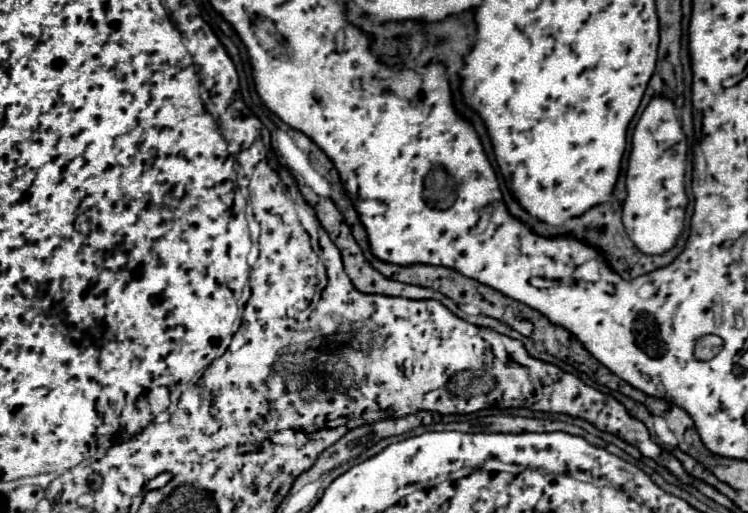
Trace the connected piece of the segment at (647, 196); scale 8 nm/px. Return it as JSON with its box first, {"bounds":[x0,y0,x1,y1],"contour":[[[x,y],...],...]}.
{"bounds":[621,96,687,254],"contour":[[[653,96],[649,100],[649,104],[645,106],[645,110],[643,110],[641,118],[637,120],[633,134],[631,134],[631,152],[629,152],[627,176],[625,176],[627,198],[623,202],[623,214],[621,214],[623,226],[629,234],[629,238],[645,254],[663,254],[681,236],[685,206],[687,206],[687,196],[685,196],[685,186],[683,186],[685,158],[687,158],[687,142],[685,142],[685,134],[681,130],[679,118],[677,118],[675,104],[665,96]]]}

